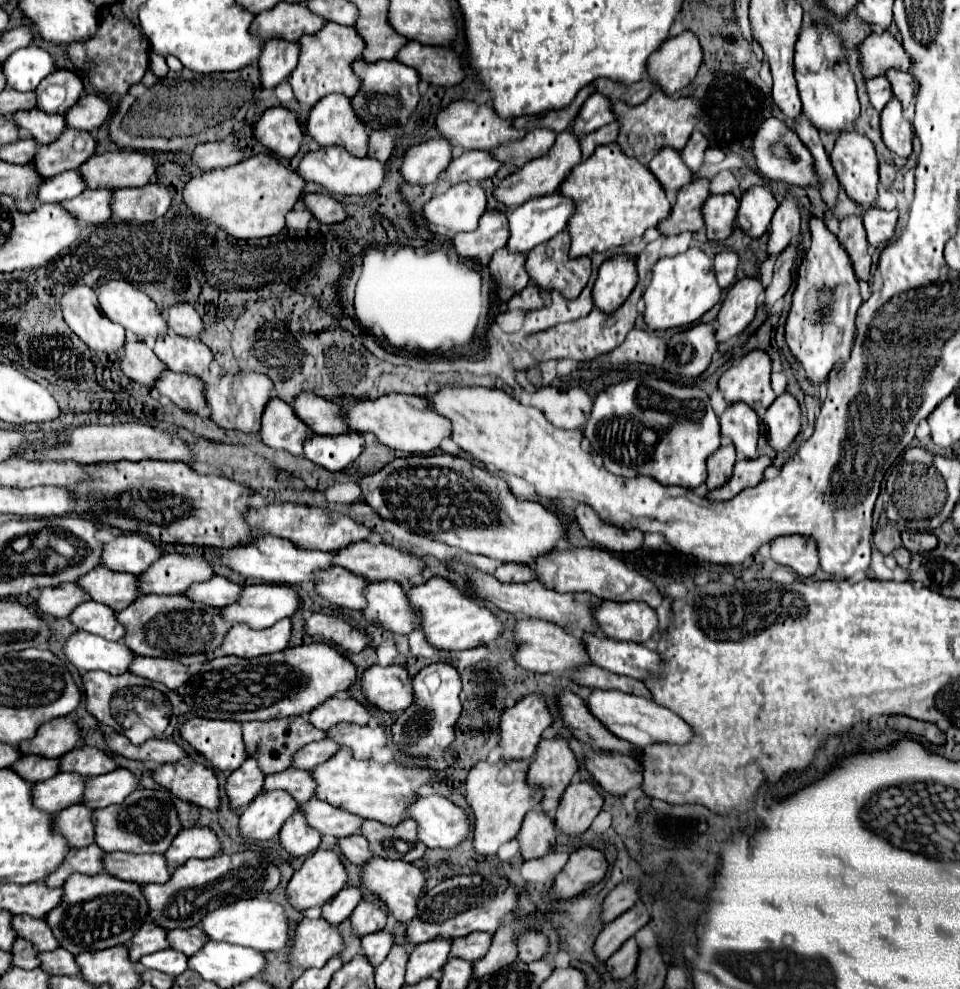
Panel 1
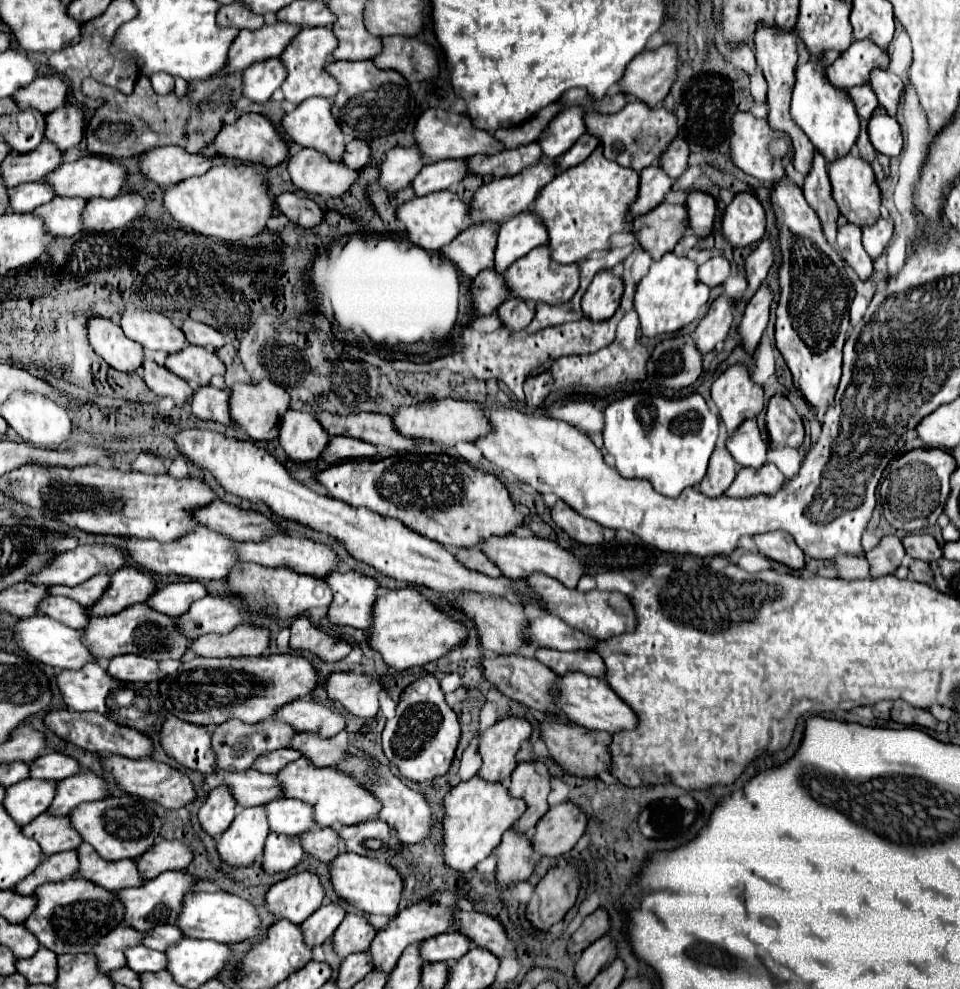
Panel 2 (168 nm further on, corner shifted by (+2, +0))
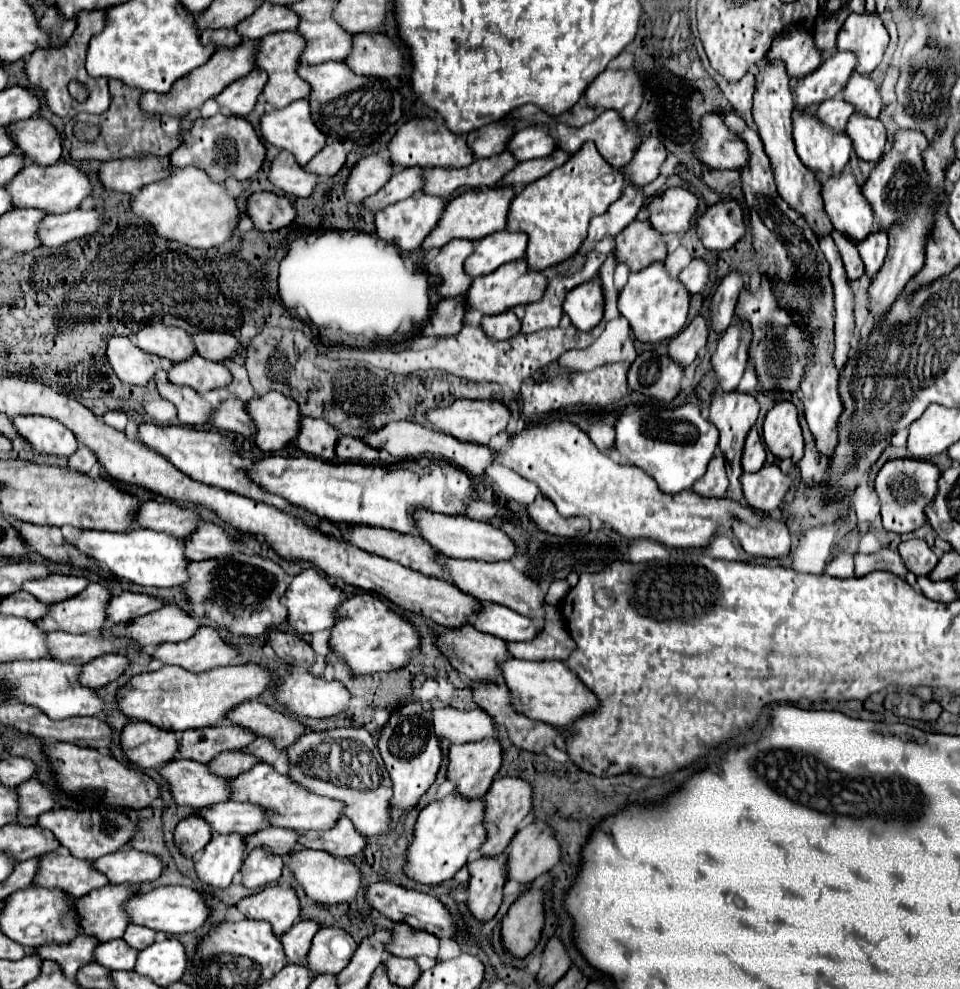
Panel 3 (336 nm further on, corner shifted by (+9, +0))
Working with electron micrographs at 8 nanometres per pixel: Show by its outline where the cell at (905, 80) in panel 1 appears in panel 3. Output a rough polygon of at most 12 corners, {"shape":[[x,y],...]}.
{"shape":[[853,73],[845,97],[869,117],[883,109],[881,89],[869,75]]}

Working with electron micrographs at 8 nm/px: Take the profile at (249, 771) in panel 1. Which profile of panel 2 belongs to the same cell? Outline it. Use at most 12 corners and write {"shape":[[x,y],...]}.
{"shape":[[216,787],[198,811],[202,831],[218,839],[236,815],[228,789]]}

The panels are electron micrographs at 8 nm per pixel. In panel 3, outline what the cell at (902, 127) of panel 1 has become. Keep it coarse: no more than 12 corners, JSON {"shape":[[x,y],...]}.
{"shape":[[853,113],[845,131],[861,159],[881,159],[887,131],[879,119]]}

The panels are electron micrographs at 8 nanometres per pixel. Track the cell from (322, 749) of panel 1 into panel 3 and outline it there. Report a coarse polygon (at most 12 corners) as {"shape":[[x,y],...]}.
{"shape":[[221,753],[211,769],[223,777],[237,777],[257,765],[251,753]]}

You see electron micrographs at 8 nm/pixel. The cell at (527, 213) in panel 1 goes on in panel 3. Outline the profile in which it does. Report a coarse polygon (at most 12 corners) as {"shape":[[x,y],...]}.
{"shape":[[495,231],[475,243],[467,273],[523,259],[527,233]]}

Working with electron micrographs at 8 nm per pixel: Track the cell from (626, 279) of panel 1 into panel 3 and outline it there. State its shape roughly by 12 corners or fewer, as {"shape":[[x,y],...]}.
{"shape":[[599,279],[577,285],[563,309],[577,329],[591,331],[603,317]]}

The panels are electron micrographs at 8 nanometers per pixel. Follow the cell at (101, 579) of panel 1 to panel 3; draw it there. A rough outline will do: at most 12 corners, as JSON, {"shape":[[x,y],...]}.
{"shape":[[51,575],[27,581],[23,589],[39,601],[59,601],[79,595],[89,579]]}

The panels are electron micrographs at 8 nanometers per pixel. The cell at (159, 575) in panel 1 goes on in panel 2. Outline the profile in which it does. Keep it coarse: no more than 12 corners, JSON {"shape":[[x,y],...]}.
{"shape":[[122,567],[106,593],[90,605],[92,617],[144,603],[156,589],[148,573]]}

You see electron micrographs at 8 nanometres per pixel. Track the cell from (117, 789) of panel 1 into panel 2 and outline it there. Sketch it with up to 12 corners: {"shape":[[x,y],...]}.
{"shape":[[76,773],[56,783],[46,809],[66,815],[86,801],[106,797],[106,781]]}

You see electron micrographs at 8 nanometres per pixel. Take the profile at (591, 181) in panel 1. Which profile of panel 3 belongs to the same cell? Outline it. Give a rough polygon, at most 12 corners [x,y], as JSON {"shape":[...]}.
{"shape":[[587,141],[525,185],[507,227],[535,271],[571,259],[625,177]]}

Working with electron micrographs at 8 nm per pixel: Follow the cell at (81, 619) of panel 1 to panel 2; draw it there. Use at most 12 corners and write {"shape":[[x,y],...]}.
{"shape":[[48,595],[38,613],[72,629],[84,629],[86,609],[68,597]]}

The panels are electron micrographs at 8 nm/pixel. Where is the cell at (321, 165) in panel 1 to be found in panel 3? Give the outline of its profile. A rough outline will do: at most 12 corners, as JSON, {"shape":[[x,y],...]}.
{"shape":[[281,151],[269,181],[297,197],[309,197],[319,183],[293,153]]}

